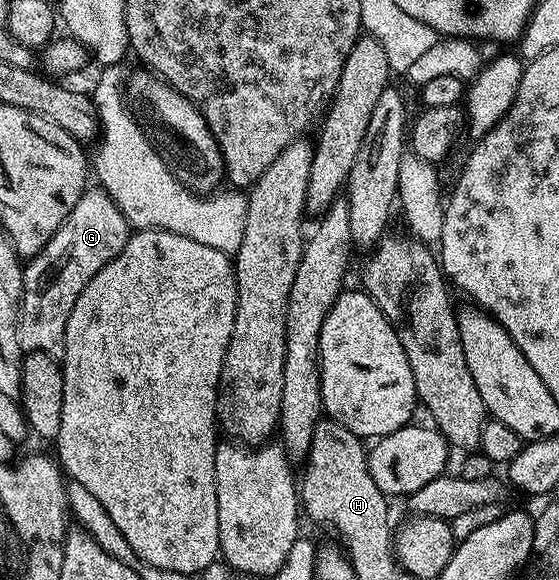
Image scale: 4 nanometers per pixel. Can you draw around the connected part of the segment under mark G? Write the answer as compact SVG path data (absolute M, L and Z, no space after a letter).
M86 188L81 194L79 204L71 212L69 221L59 227L55 236L24 267L21 283L20 313L17 316L18 342L25 354L43 352L58 360L65 357L65 329L71 316L71 308L75 308L75 300L91 284L97 275L123 248L131 237L131 227L115 199L102 188Z

